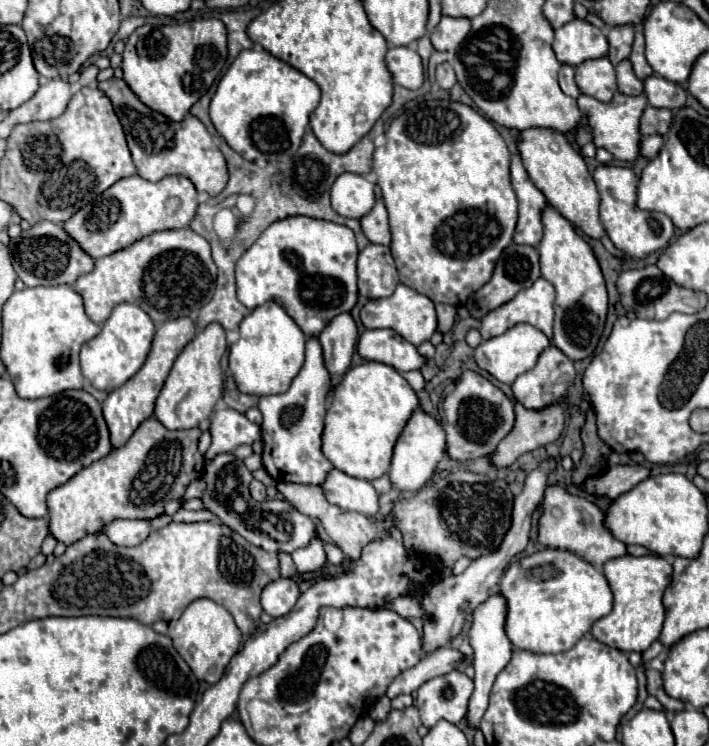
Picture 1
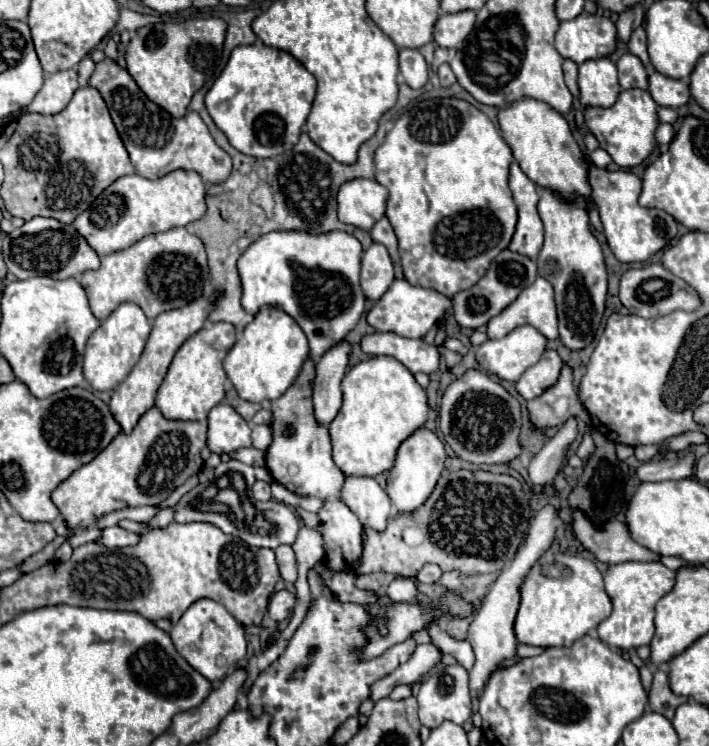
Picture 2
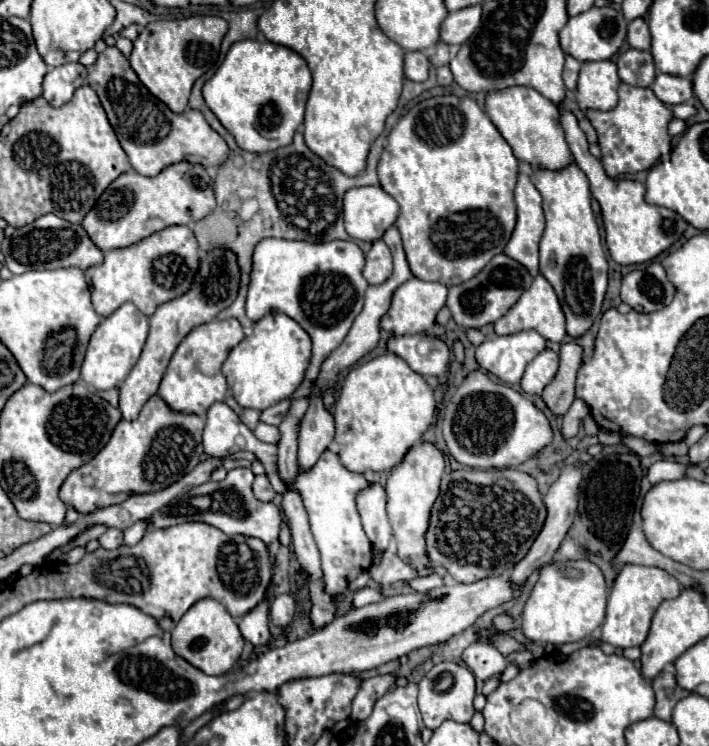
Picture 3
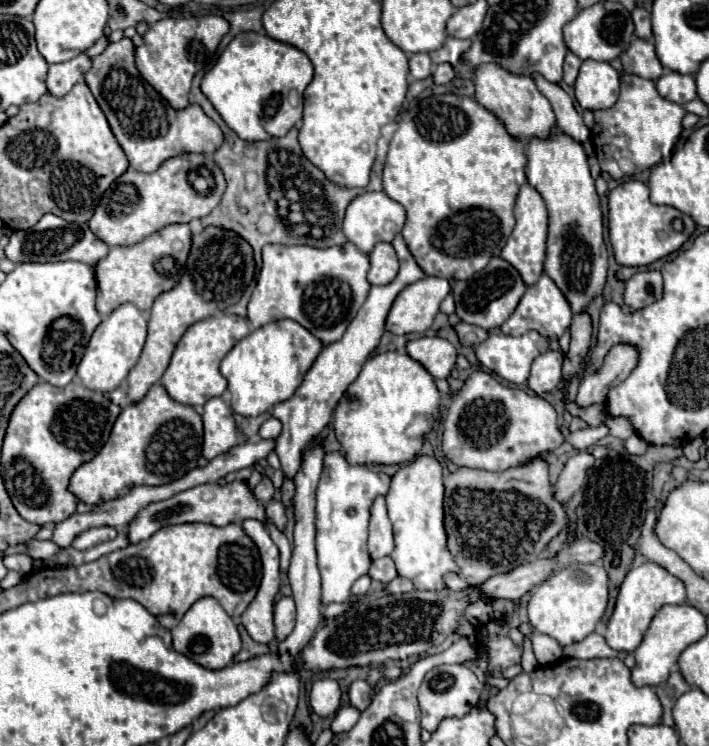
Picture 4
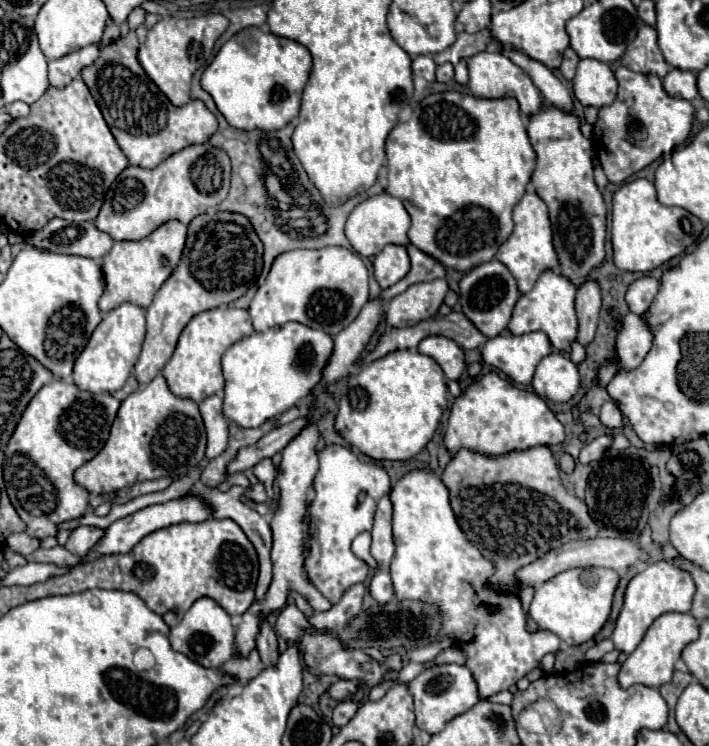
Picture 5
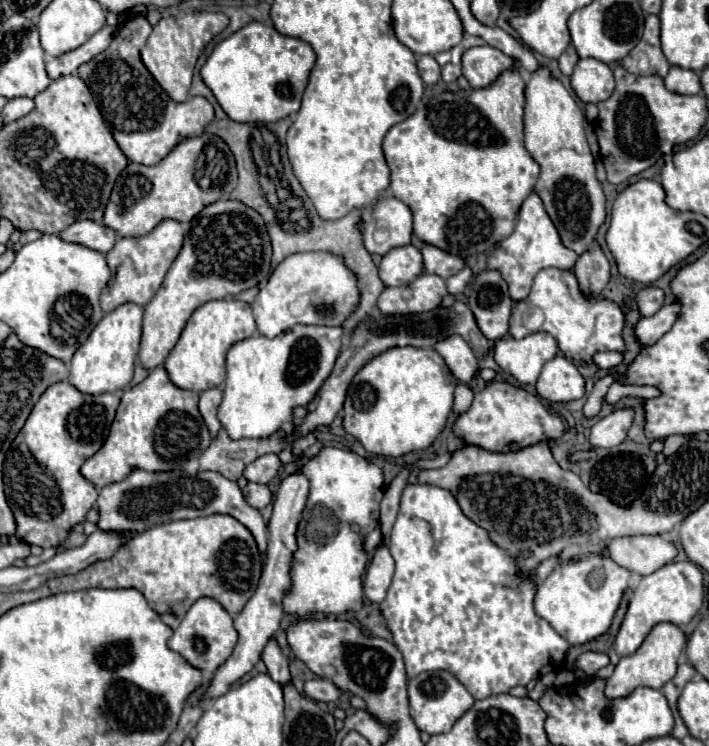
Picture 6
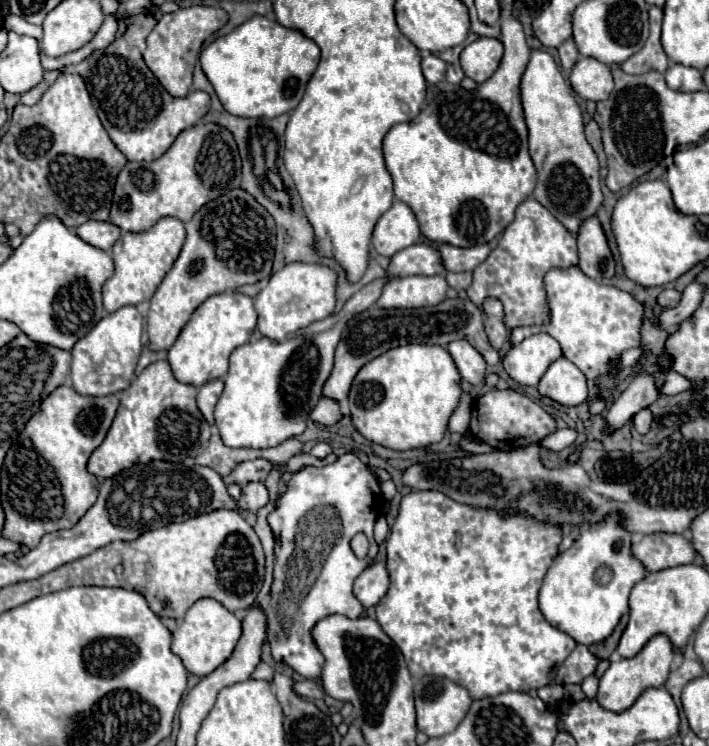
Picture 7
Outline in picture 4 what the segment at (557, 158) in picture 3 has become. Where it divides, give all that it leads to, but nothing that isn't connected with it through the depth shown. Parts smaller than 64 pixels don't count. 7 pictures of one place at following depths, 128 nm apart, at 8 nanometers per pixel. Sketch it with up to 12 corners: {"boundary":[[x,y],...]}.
{"boundary":[[480,64],[476,100],[522,142],[556,124],[532,76]]}

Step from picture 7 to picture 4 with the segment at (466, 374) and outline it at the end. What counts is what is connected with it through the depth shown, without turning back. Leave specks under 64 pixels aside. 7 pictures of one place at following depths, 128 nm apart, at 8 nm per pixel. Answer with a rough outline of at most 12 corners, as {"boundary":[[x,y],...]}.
{"boundary":[[438,336],[406,344],[434,378],[448,378],[456,348]]}

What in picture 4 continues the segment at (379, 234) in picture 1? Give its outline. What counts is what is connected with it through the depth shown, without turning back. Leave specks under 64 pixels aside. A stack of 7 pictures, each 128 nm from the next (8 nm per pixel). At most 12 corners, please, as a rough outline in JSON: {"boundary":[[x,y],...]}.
{"boundary":[[402,236],[400,272],[372,286],[344,336],[272,408],[276,454],[294,480],[302,456],[378,346],[394,298],[426,278]]}

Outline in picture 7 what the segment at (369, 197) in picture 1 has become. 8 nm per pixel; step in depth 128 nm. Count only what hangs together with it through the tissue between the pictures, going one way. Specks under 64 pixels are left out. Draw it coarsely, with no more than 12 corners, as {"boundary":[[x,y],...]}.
{"boundary":[[394,200],[376,222],[372,246],[382,256],[416,244],[414,212]]}

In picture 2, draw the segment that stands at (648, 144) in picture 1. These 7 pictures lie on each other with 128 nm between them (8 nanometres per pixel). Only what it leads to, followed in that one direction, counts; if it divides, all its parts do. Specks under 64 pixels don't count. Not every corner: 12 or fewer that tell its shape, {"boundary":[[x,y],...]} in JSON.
{"boundary":[[660,124],[656,130],[658,144],[670,144],[674,138],[672,124]]}

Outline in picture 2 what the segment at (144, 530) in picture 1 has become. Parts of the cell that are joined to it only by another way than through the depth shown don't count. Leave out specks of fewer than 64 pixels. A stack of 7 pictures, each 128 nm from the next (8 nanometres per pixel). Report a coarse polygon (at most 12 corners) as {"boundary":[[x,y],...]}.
{"boundary":[[120,526],[104,528],[100,544],[106,548],[132,546],[138,534]]}

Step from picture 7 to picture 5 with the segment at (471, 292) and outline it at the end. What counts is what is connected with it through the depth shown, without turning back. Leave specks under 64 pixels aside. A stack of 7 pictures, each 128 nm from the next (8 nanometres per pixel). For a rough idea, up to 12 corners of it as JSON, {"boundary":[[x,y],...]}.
{"boundary":[[528,190],[500,260],[526,294],[560,266],[548,208]]}

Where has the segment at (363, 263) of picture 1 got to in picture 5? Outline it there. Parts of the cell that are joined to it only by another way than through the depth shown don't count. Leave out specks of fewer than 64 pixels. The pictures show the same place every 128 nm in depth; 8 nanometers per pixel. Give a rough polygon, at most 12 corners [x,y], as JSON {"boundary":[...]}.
{"boundary":[[388,244],[374,258],[374,278],[394,286],[410,270],[404,246]]}

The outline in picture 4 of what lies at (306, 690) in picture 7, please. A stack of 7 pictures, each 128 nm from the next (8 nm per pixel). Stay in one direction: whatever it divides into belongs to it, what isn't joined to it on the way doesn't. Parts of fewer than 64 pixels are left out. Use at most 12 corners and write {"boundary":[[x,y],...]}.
{"boundary":[[354,680],[348,686],[350,704],[364,710],[374,696],[368,682]]}

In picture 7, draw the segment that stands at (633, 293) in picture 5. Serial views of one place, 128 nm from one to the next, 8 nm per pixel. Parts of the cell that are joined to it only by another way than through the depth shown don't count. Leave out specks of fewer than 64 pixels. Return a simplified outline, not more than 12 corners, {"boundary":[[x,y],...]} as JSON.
{"boundary":[[674,288],[658,296],[658,302],[666,308],[678,306],[682,292]]}

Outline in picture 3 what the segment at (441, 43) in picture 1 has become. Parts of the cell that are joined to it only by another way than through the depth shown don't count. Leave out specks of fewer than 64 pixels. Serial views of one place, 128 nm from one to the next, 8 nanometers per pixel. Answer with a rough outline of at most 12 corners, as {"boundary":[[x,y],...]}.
{"boundary":[[482,6],[450,12],[440,36],[464,44],[480,26]]}

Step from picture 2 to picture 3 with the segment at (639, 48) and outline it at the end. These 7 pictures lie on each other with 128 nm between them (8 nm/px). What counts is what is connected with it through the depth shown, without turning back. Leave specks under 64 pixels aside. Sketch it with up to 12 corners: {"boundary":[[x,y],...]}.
{"boundary":[[644,18],[628,24],[628,44],[650,50],[650,30]]}

